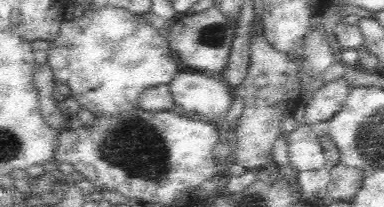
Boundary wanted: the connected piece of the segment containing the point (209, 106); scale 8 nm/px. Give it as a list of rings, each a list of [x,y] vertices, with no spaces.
[[[177,73],[169,83],[173,103],[183,111],[199,115],[199,119],[217,121],[221,115],[229,115],[229,107],[235,99],[235,93],[219,75],[205,73]]]

